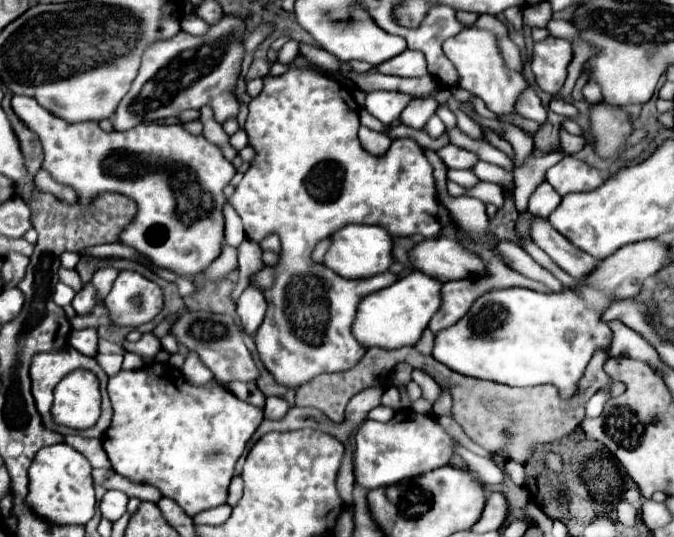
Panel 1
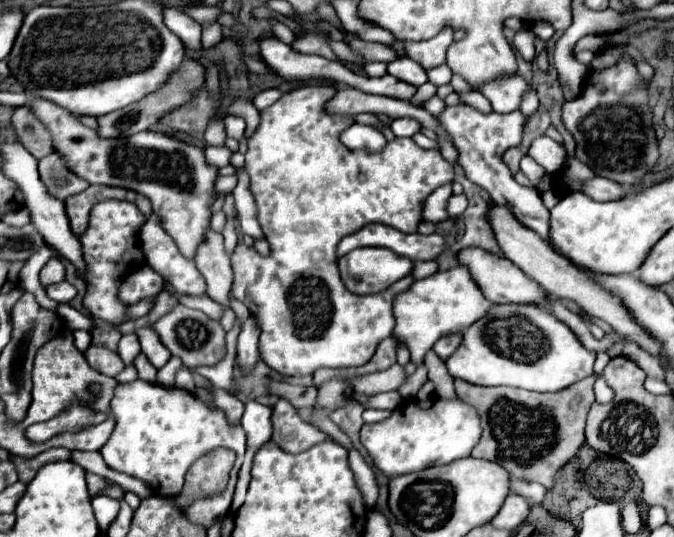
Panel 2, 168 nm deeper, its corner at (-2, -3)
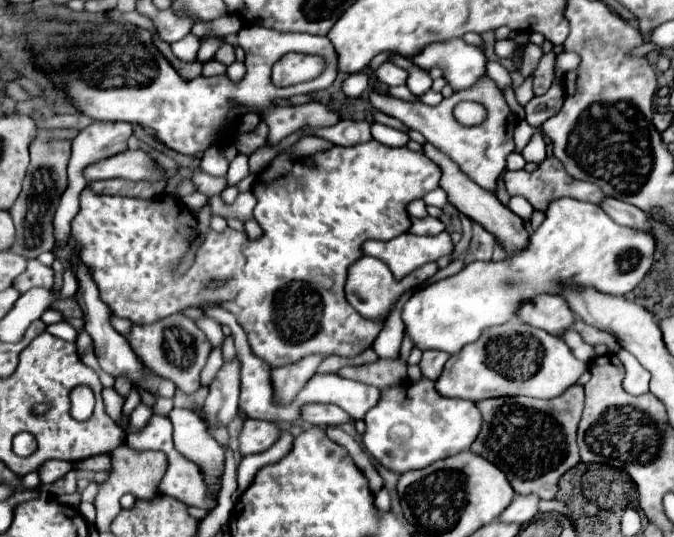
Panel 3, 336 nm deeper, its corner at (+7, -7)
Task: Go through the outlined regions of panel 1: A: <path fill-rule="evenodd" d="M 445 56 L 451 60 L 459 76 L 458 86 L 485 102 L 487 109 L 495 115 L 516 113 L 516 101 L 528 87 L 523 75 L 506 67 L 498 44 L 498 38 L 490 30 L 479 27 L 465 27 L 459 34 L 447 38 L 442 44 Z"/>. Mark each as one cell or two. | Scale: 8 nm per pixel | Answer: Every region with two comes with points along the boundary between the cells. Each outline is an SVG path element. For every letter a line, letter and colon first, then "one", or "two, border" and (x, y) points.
A: one

